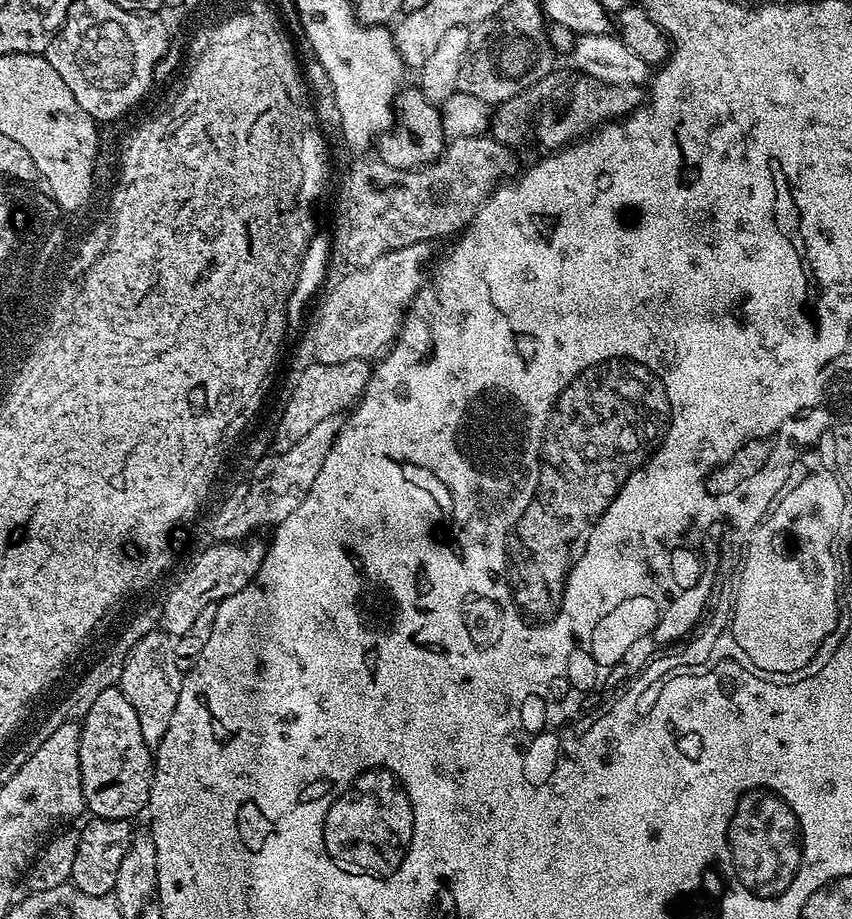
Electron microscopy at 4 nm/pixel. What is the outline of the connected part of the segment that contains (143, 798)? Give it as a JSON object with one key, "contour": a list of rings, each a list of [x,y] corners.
{"contour":[[[119,687],[106,690],[94,702],[94,706],[90,706],[80,724],[80,773],[87,811],[92,811],[93,817],[102,820],[131,821],[132,816],[138,815],[140,811],[143,813],[148,807],[153,771],[154,752],[149,748],[146,738],[142,738],[142,729],[138,726],[138,714],[134,714],[134,706],[130,706]]]}

